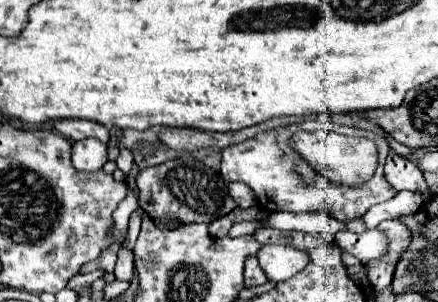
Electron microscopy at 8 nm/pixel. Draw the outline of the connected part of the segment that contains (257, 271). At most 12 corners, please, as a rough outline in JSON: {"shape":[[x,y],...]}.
{"shape":[[256,256],[246,260],[244,282],[258,286],[268,282]]}

